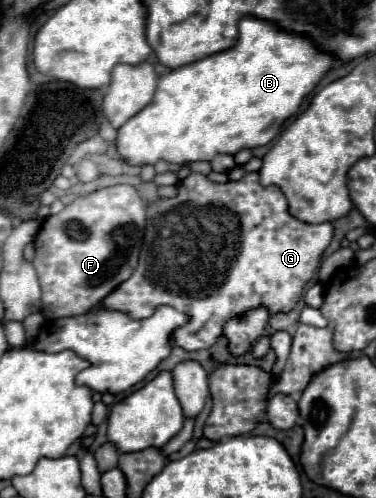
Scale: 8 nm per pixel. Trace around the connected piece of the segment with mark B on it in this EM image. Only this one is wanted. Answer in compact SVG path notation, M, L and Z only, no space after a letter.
M247 16L239 22L239 40L233 48L171 70L159 78L153 102L117 130L117 154L131 166L153 166L159 160L185 164L211 160L215 154L233 156L243 148L253 150L265 146L277 136L281 124L299 110L303 98L317 86L333 62L333 56L321 54L307 38L283 32L271 22Z

